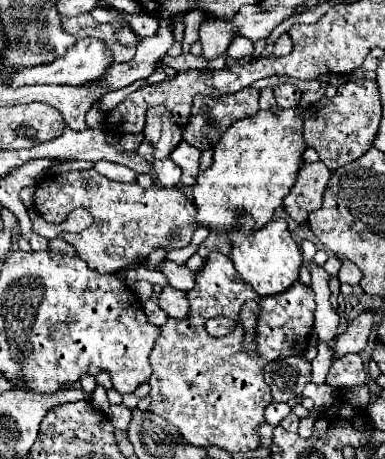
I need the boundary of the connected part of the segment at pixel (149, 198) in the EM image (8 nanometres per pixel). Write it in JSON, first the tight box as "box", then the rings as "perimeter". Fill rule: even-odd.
{"box":[35,169,197,274],"perimeter":[[[94,169],[43,178],[35,188],[35,208],[51,224],[65,222],[69,212],[75,208],[91,212],[93,224],[77,234],[77,256],[99,274],[113,274],[129,266],[143,264],[157,248],[167,252],[185,248],[191,244],[191,236],[197,230],[193,226],[197,206],[181,194],[181,186],[163,188],[153,184],[151,188],[141,188],[137,182],[113,182]],[[171,230],[179,232],[177,240],[169,240]]]}

